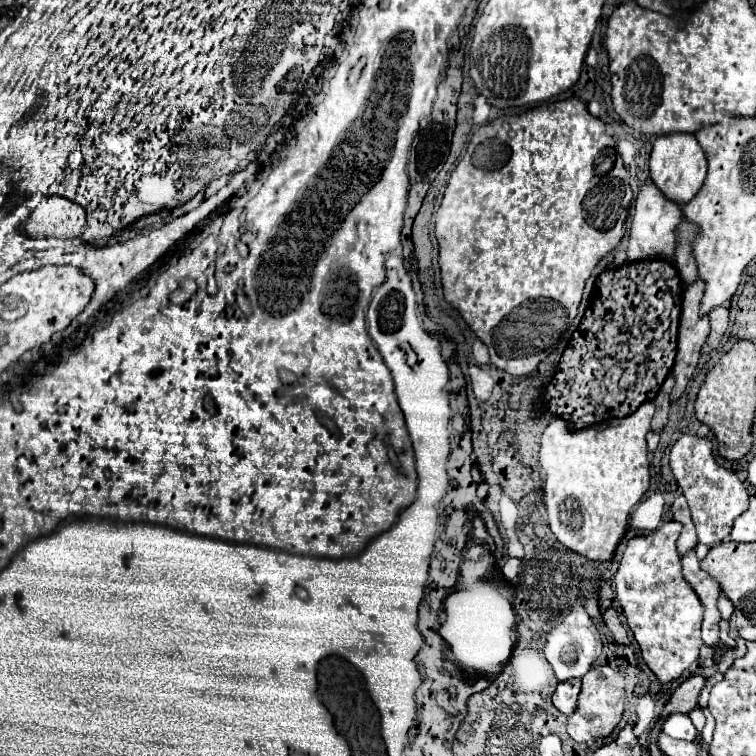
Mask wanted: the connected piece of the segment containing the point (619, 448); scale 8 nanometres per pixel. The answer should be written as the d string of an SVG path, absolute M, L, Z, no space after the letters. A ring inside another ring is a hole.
M546 426L538 452L538 468L544 480L544 504L550 520L550 530L564 548L582 554L592 562L612 558L618 540L622 538L634 506L642 500L650 482L650 462L646 434L650 426L590 426L572 434L568 426Z

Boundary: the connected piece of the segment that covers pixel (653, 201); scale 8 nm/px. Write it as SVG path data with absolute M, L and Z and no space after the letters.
M646 180L638 198L636 198L636 212L632 218L630 230L630 244L628 244L628 258L626 262L642 262L642 260L666 260L674 262L676 252L676 228L682 222L680 206L662 198L660 190L652 186L652 180Z

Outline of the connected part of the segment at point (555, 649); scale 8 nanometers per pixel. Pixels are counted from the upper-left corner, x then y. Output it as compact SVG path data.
M586 598L576 600L572 604L572 612L562 620L562 624L558 624L546 636L544 656L550 662L550 666L554 668L554 674L556 674L558 680L564 680L564 678L582 678L592 668L592 664L598 660L598 656L602 654L600 632L594 626L594 622L590 620L590 616L586 614L584 604L586 604Z

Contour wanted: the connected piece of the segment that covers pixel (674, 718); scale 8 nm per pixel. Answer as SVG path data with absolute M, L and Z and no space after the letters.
M672 714L672 716L664 722L662 730L664 730L668 736L676 738L676 740L690 740L690 742L692 742L692 740L696 740L696 736L698 736L698 732L696 732L692 720L688 718L688 714Z

